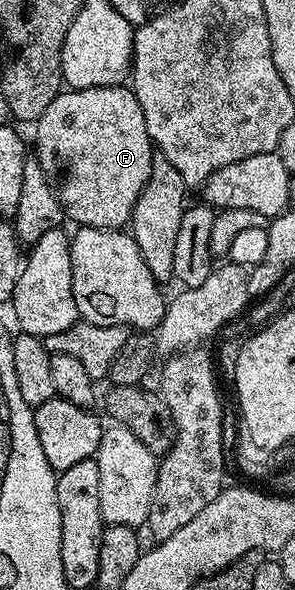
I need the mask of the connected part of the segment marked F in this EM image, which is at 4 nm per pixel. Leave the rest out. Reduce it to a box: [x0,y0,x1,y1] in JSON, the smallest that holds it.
[33,86,153,231]

